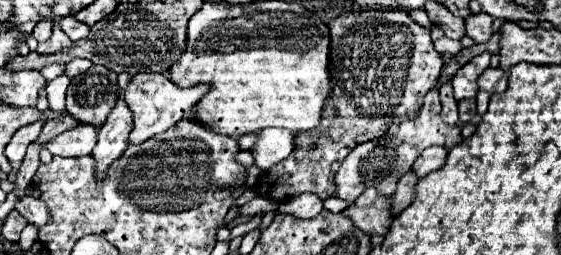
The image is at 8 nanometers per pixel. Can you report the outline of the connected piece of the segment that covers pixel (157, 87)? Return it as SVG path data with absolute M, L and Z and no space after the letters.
M163 74L133 76L131 84L125 90L121 90L127 106L133 112L133 124L135 124L131 130L131 136L129 136L129 144L141 144L141 142L149 140L151 136L163 134L165 130L175 126L181 118L185 118L195 108L195 104L201 100L201 96L205 96L205 92L209 92L207 88L209 88L209 84L197 84L193 88L177 88L177 84L173 84Z

